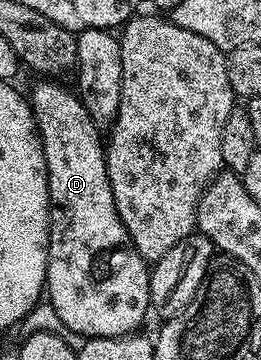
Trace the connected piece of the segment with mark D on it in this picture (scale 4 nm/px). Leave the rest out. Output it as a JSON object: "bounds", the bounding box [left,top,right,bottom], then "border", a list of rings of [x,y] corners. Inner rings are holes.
{"bounds":[30,81,148,337],"border":[[[40,81],[40,84],[30,94],[32,116],[36,118],[36,129],[40,133],[40,141],[44,144],[46,169],[48,170],[48,277],[46,280],[46,299],[56,306],[56,315],[72,331],[81,331],[81,336],[95,337],[97,335],[126,335],[137,330],[136,323],[144,319],[144,307],[148,301],[148,275],[145,260],[138,257],[136,247],[130,242],[128,230],[120,222],[120,214],[112,206],[112,190],[110,181],[106,178],[106,151],[103,146],[96,147],[98,128],[88,117],[88,110],[83,107],[79,98],[74,97],[71,90],[64,91],[60,81]]]}

